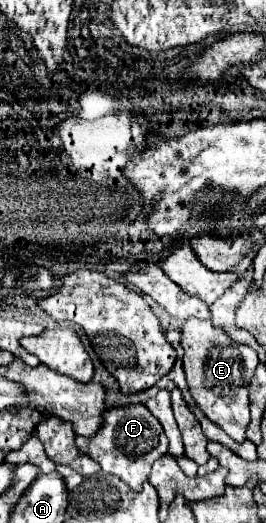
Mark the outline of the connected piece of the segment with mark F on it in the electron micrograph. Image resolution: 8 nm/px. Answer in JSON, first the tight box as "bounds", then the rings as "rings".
{"bounds":[88,405,168,491],"rings":[[[126,405],[104,411],[104,423],[100,431],[88,439],[88,453],[102,467],[102,471],[120,477],[134,491],[140,491],[142,483],[150,475],[152,463],[160,459],[164,451],[168,451],[168,437],[160,421],[144,405]]]}

